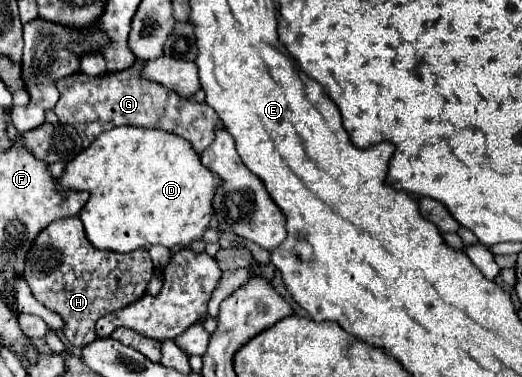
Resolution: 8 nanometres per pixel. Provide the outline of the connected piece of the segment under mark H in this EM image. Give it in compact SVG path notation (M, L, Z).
M79 217L59 219L43 229L25 261L25 279L33 297L61 315L65 321L63 335L77 347L83 347L97 337L95 323L99 317L139 301L145 295L151 277L153 263L147 249L137 249L135 253L125 255L93 249L83 233Z

